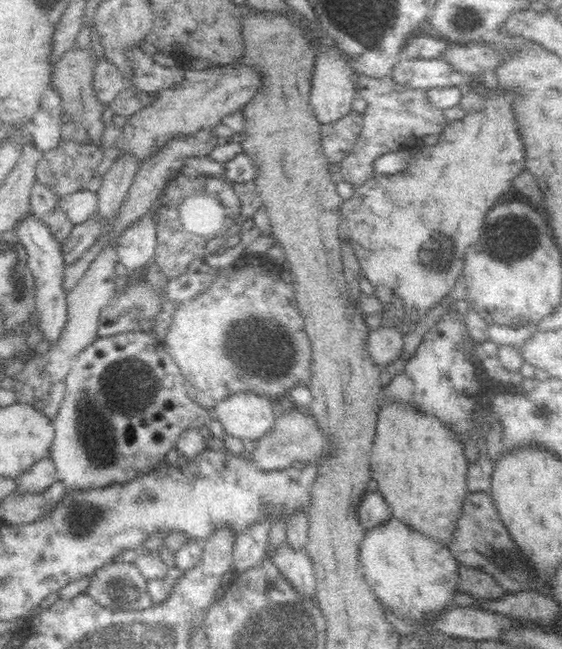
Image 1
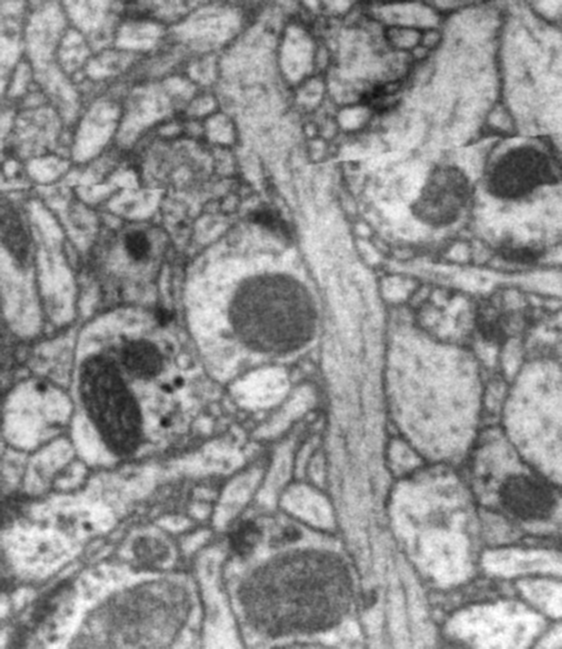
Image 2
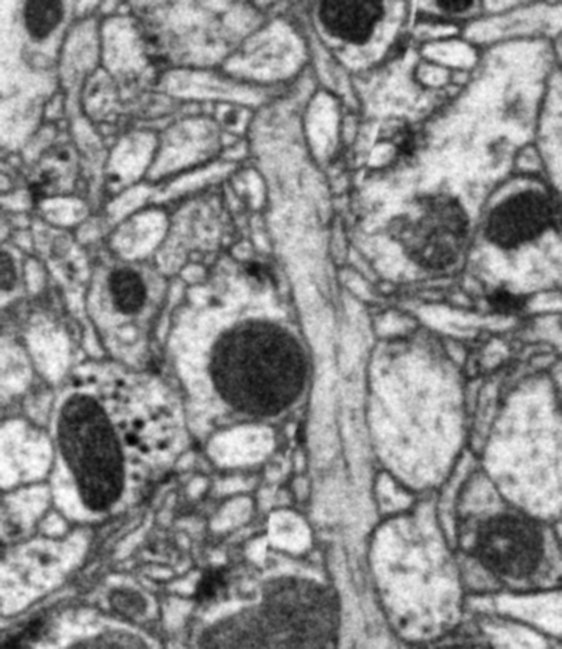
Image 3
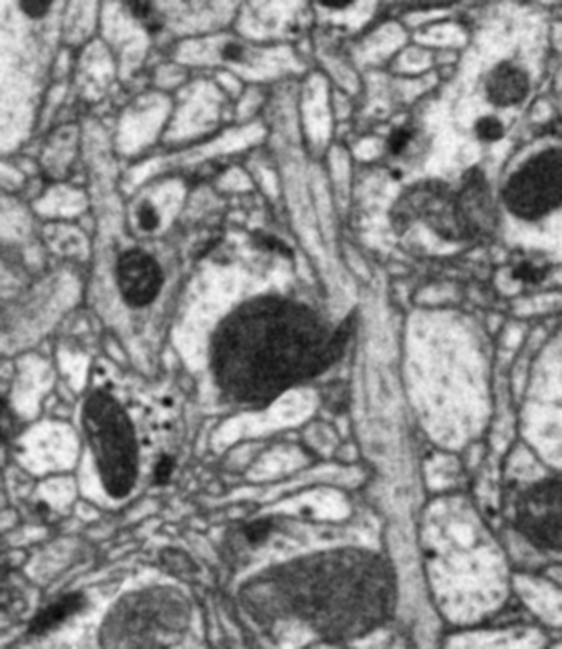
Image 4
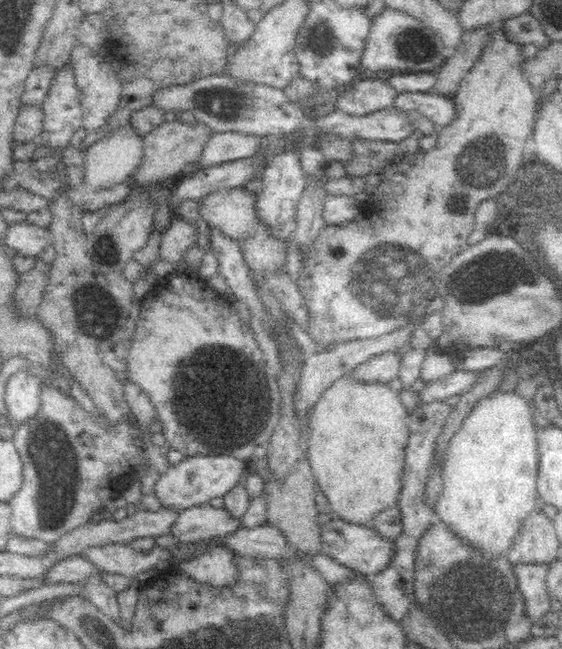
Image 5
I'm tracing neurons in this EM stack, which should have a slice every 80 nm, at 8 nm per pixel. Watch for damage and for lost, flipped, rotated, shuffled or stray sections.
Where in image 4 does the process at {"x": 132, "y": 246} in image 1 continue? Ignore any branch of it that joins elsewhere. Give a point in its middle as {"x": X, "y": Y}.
{"x": 156, "y": 209}

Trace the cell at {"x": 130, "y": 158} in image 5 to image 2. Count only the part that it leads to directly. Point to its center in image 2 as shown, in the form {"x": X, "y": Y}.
{"x": 98, "y": 126}

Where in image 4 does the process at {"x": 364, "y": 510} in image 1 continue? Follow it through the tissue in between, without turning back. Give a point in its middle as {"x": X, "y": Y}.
{"x": 441, "y": 472}

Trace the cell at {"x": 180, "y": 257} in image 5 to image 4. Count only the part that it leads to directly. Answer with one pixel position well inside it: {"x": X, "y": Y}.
{"x": 235, "y": 179}

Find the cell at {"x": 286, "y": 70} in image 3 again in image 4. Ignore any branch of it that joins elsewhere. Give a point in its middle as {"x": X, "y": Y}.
{"x": 281, "y": 10}

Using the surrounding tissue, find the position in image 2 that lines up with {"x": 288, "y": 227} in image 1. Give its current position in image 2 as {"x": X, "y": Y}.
{"x": 291, "y": 188}

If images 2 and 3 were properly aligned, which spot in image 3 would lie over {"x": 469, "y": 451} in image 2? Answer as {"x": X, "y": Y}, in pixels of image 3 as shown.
{"x": 450, "y": 494}

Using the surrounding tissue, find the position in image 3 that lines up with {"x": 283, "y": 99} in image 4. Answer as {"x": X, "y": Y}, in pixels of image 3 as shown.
{"x": 287, "y": 128}

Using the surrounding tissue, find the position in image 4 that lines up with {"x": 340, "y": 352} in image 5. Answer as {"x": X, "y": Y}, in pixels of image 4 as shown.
{"x": 414, "y": 269}

